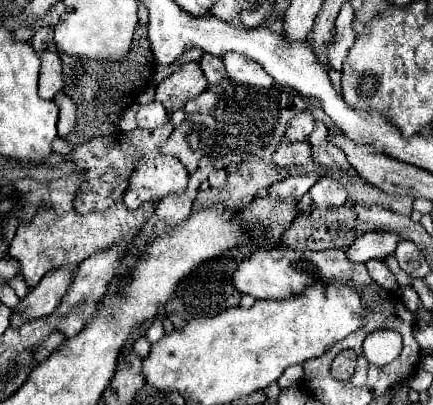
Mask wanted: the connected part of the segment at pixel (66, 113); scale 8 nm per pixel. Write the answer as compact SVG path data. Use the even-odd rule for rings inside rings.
M59 92L53 102L59 106L59 124L57 124L57 130L59 130L59 136L65 138L73 126L75 126L75 104L73 100L65 94L65 92Z

